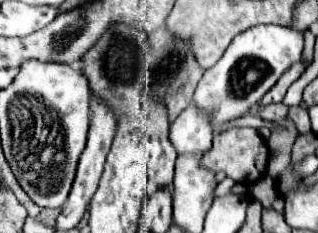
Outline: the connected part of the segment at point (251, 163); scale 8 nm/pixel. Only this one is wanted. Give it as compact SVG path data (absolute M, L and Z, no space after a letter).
M232 127L220 135L214 137L212 149L202 157L200 163L204 169L214 171L214 173L226 173L226 177L234 179L236 183L250 185L256 183L258 179L264 177L266 165L268 165L268 145L266 141L258 135L256 129L252 127Z

